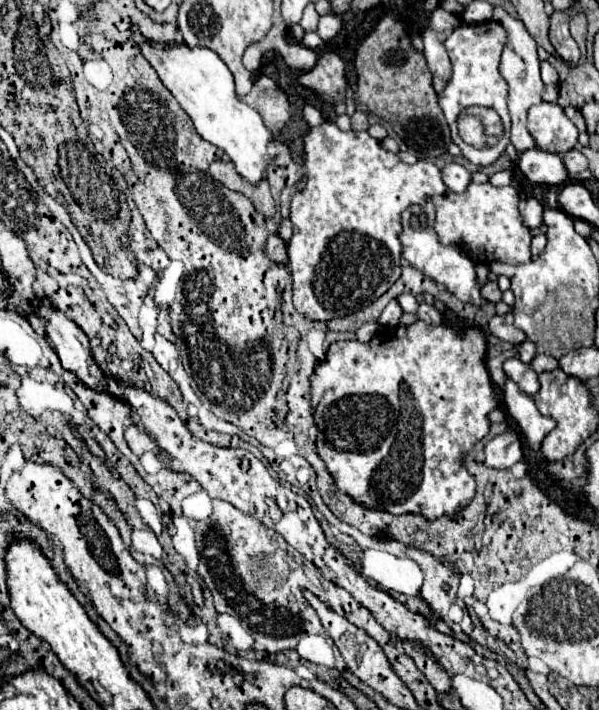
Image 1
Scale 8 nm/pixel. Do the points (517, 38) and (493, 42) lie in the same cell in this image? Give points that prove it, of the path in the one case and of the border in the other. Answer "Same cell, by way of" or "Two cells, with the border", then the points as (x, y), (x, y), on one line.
Two cells, with the border (492, 20), (503, 24), (507, 36), (500, 62), (500, 72), (504, 77), (505, 83), (507, 83), (507, 107), (511, 120)

